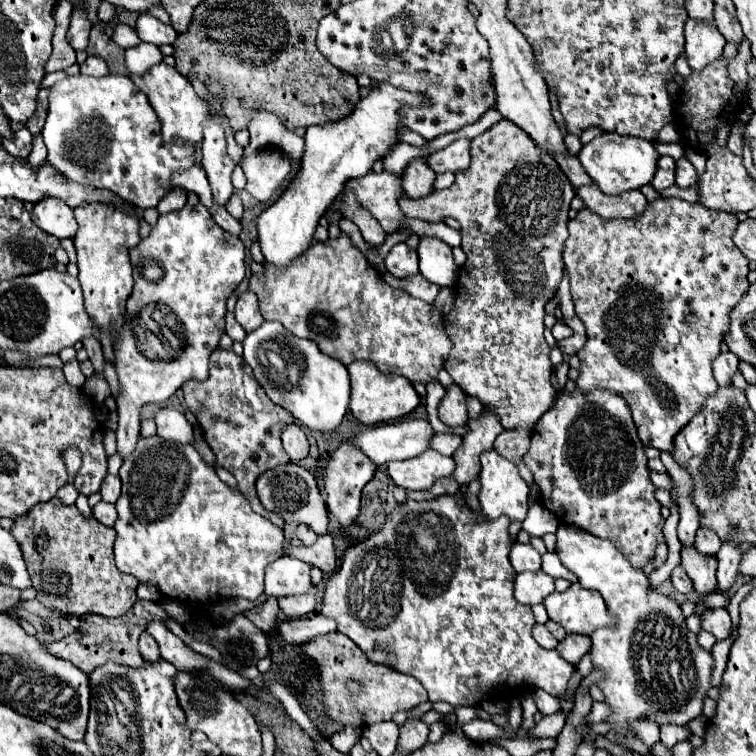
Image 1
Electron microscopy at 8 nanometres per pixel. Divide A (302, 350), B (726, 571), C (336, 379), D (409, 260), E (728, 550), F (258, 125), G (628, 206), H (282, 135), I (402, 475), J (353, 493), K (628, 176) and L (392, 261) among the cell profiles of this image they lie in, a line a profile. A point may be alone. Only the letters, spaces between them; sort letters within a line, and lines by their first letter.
A C
B E
D L
F H
G
I
J
K

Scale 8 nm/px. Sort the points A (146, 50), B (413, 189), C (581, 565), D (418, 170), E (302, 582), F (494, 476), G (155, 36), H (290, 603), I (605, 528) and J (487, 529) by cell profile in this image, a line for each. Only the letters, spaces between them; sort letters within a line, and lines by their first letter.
A
B D
C
E
F
G
H
I
J

